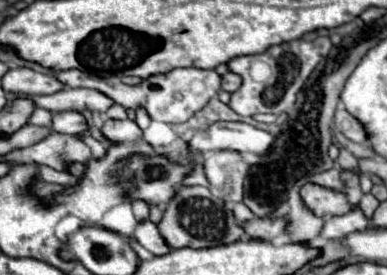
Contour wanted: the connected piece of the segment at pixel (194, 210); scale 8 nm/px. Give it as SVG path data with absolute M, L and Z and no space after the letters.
M204 186L180 188L180 192L176 192L176 196L168 202L162 220L158 222L158 232L170 248L210 248L232 244L244 234L232 212L224 210L224 202Z

